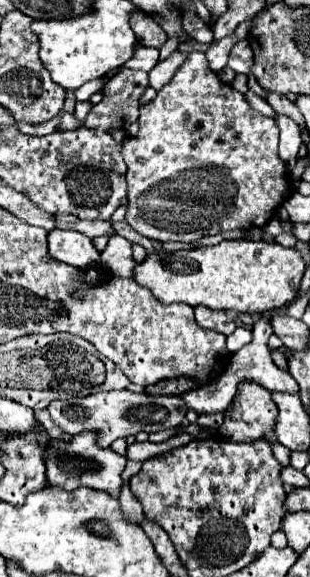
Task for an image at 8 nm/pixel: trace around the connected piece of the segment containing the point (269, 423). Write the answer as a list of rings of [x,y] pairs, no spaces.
[[[243,382],[239,384],[239,390],[237,390],[237,396],[233,400],[233,406],[239,406],[241,414],[237,416],[229,416],[231,410],[227,412],[227,418],[225,422],[219,426],[219,434],[225,438],[225,440],[235,440],[235,442],[255,442],[255,440],[261,440],[265,436],[271,436],[273,442],[271,442],[271,450],[275,452],[275,458],[279,460],[281,466],[289,466],[289,448],[283,448],[283,444],[279,444],[277,436],[275,436],[275,420],[277,420],[277,408],[275,408],[275,402],[271,400],[271,392],[267,392],[265,388],[259,388],[259,384],[251,384],[251,382]]]

